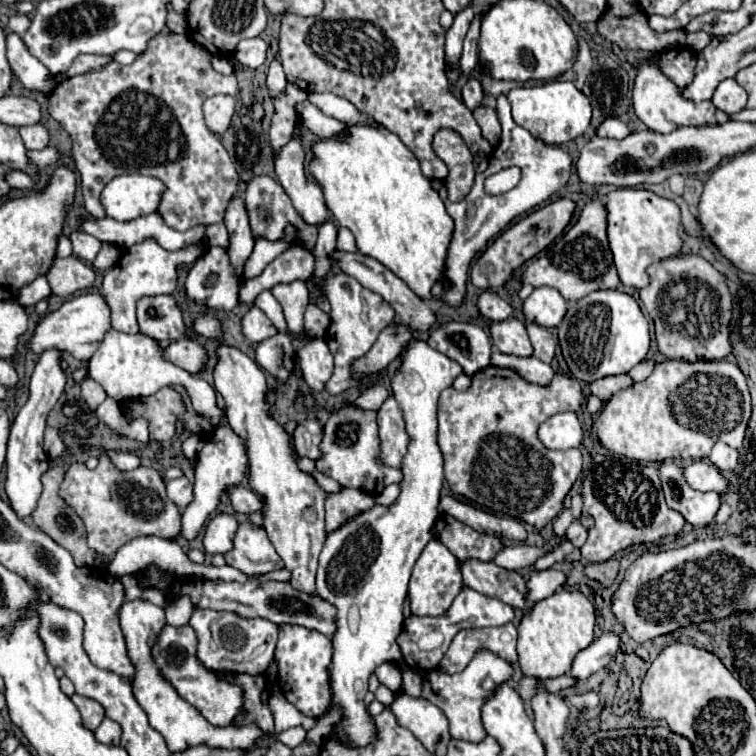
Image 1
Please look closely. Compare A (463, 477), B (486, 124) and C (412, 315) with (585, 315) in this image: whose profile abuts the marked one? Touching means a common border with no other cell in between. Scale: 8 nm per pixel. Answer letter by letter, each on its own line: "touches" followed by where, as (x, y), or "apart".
A: touches (576, 379)
B: apart
C: apart

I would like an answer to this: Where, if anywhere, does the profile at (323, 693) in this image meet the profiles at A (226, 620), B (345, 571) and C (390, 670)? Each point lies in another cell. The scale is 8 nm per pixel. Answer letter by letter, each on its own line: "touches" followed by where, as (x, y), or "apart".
A: touches (276, 643)
B: touches (329, 672)
C: apart

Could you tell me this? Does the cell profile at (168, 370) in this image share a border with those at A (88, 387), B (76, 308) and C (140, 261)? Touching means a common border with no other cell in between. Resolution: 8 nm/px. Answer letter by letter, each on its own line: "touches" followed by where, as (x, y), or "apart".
A: touches (98, 384)
B: touches (100, 343)
C: touches (124, 332)

